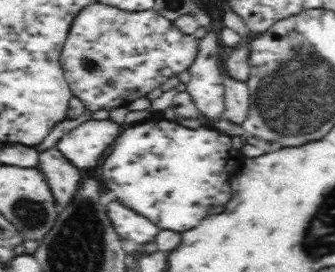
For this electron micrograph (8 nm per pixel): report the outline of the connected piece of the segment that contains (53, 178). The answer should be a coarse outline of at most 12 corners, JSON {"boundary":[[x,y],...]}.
{"boundary":[[56,147],[40,151],[40,171],[56,203],[78,190],[80,169]]}

